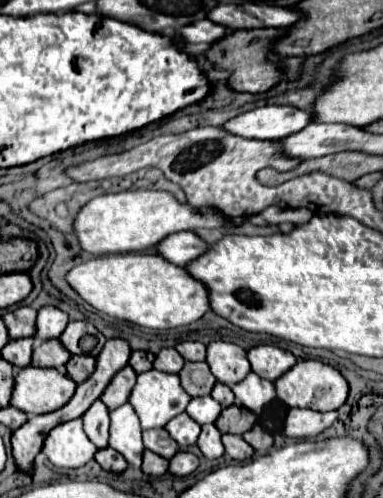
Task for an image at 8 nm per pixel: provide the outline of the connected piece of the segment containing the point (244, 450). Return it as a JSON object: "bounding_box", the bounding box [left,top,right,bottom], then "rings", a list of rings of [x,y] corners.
{"bounding_box":[223,434,255,460],"rings":[[[223,434],[223,446],[225,452],[233,458],[233,460],[249,460],[253,458],[255,450],[241,438],[241,436],[231,436],[231,434]]]}

